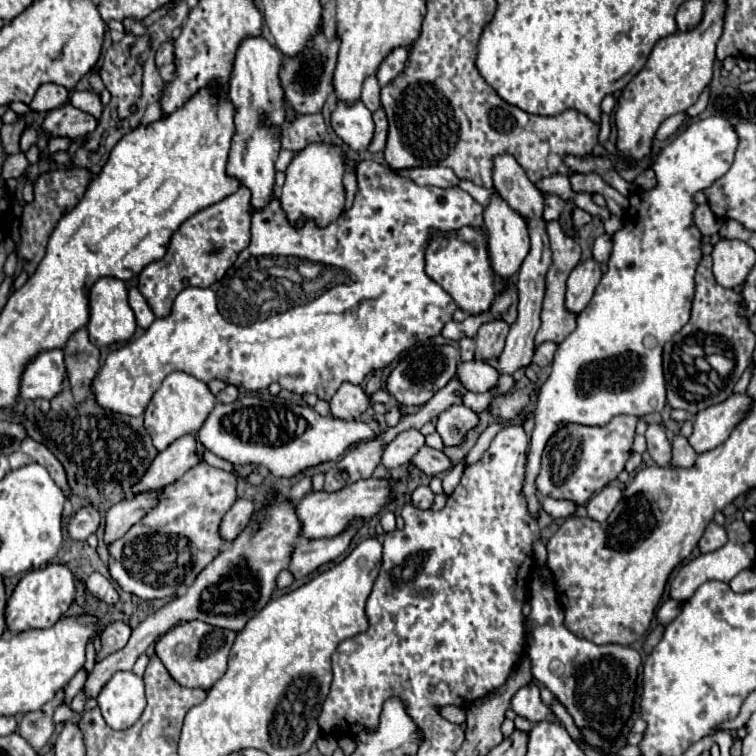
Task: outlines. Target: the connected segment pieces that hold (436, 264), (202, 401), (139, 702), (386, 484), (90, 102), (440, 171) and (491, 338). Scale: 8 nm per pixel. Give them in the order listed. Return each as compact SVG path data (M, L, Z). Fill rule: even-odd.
M464 228L464 240L450 234L436 234L426 248L426 274L436 280L458 304L460 310L468 314L484 314L494 302L494 272L488 258L486 234L476 228Z
M172 372L162 380L162 386L152 396L148 410L144 412L144 426L148 428L148 434L152 436L152 444L158 452L166 450L174 440L182 438L188 432L198 432L212 412L216 404L214 394L208 390L208 386L194 376L188 376L184 372Z
M116 672L96 700L106 724L114 730L126 730L146 708L144 680L132 672Z
M368 478L358 480L356 484L350 484L348 488L342 488L338 492L312 492L304 496L298 504L298 518L302 522L302 536L304 538L334 538L342 534L350 522L354 520L370 520L376 516L382 508L386 508L392 502L392 484L396 480L386 478Z
M76 90L76 92L70 96L70 102L72 102L78 110L88 112L88 114L92 114L94 118L98 118L100 112L102 112L100 98L98 98L98 94L92 92L92 90L86 90L86 92L78 92L78 90Z
M430 166L430 168L404 168L404 170L394 170L394 172L398 176L410 178L418 186L430 184L430 186L450 188L450 186L456 186L460 182L450 168L440 168L440 166Z
M490 320L482 324L476 334L476 360L488 362L500 356L506 334L508 334L508 322L504 320Z

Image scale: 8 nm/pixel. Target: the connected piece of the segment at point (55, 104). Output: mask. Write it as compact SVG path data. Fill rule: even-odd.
M42 84L30 104L32 112L48 112L48 110L54 110L54 108L60 108L62 104L68 102L68 96L70 92L62 86L56 86L56 84Z

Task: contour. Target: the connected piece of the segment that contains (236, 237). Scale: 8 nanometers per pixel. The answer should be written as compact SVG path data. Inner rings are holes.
M240 186L234 194L188 218L172 236L162 260L148 264L138 276L138 288L156 316L166 316L174 298L190 286L208 288L234 264L250 240L250 192Z

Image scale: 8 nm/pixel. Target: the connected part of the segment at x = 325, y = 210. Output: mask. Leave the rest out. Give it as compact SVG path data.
M330 142L308 144L286 168L286 182L280 194L280 208L284 210L288 222L296 228L302 228L306 220L312 220L320 228L334 222L344 210L344 172L344 154L338 146Z

